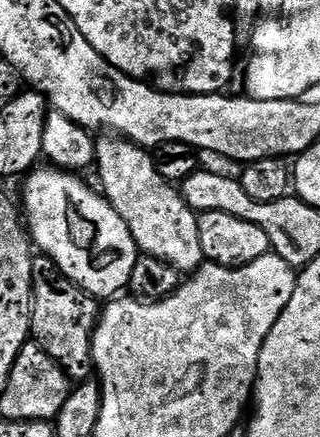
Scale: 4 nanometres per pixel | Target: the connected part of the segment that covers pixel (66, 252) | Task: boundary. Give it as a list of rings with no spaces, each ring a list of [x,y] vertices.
[[[44,166],[36,167],[34,171],[26,177],[26,180],[28,180],[27,185],[23,188],[23,204],[21,203],[21,212],[25,217],[25,227],[33,241],[34,247],[38,249],[42,255],[48,256],[48,258],[51,259],[51,261],[53,261],[78,288],[85,290],[90,296],[96,298],[118,297],[120,293],[130,285],[133,266],[137,262],[139,255],[141,255],[139,247],[135,245],[133,234],[129,234],[129,226],[125,226],[125,218],[121,218],[121,214],[117,214],[117,210],[113,210],[113,206],[109,203],[107,197],[103,195],[102,191],[95,189],[94,192],[94,190],[79,177],[82,175],[76,174],[71,170],[64,170],[54,166],[46,166],[47,168],[43,167]]]

